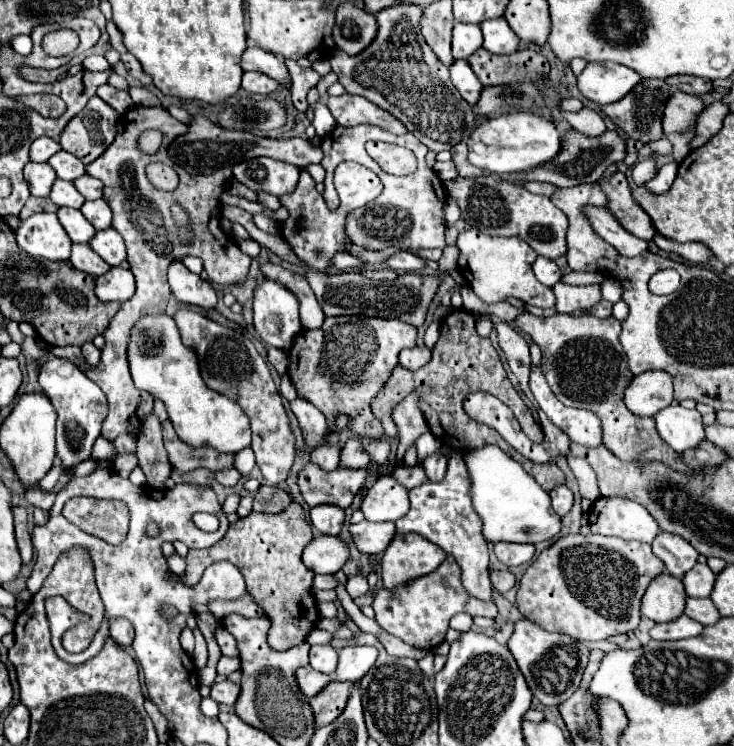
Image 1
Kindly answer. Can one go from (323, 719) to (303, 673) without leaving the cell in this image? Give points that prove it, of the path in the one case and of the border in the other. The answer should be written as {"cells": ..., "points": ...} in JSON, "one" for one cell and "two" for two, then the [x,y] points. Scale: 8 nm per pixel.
{"cells":"two","points":[[309,698],[315,697],[316,695],[318,695],[318,693],[321,693],[334,679]]}

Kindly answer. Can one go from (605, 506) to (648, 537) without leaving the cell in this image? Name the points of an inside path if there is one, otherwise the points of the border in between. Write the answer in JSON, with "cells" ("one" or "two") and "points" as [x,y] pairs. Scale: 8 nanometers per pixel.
{"cells":"one","points":[[625,524]]}

